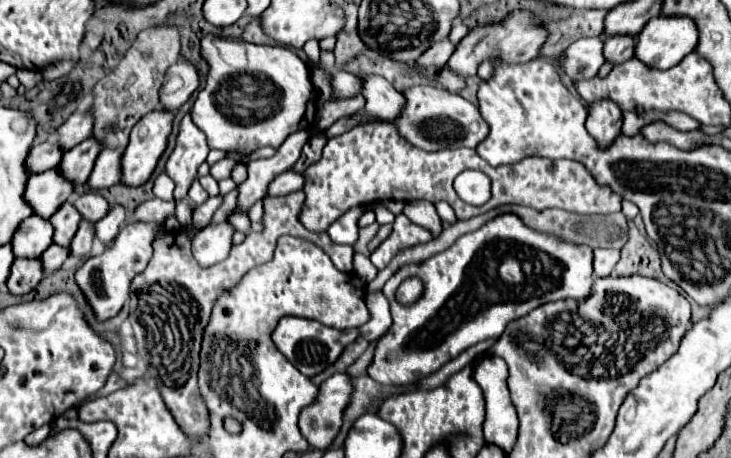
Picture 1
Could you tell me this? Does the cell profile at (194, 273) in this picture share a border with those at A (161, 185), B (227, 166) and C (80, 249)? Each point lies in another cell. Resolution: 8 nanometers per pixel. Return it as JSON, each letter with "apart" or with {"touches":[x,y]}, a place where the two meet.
{"A":"apart","B":"apart","C":"apart"}

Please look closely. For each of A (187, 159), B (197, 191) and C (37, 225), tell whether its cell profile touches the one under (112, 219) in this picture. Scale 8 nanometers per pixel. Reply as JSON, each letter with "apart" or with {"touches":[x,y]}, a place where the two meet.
{"A":"apart","B":"apart","C":"apart"}

